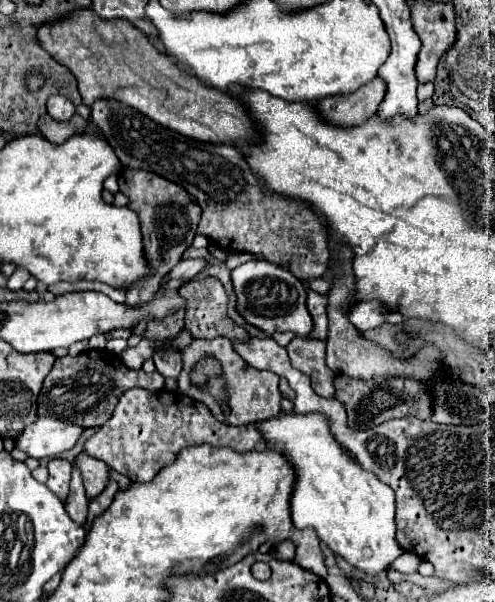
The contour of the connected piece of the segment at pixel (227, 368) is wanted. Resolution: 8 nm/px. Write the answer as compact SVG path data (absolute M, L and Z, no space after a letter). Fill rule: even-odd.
M224 336L214 338L212 342L206 338L192 338L192 342L182 348L182 372L178 376L178 392L206 404L214 418L218 422L226 422L232 426L242 426L242 424L252 424L258 418L270 418L280 412L280 402L282 402L282 392L279 390L280 378L273 372L266 370L256 370L254 366L250 368L248 362L242 360L242 356L232 348L230 340ZM206 354L212 354L214 358L220 360L222 364L222 376L212 376L206 380L206 384L196 386L190 380L190 372L198 364L198 360Z

